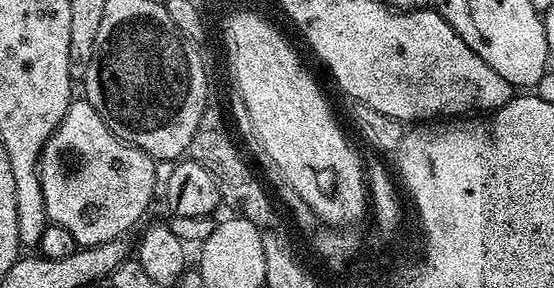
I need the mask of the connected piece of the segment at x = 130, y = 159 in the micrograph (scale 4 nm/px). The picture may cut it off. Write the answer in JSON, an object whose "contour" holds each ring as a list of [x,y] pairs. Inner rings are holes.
{"contour":[[[73,100],[66,116],[55,132],[48,137],[44,153],[40,156],[40,183],[42,200],[53,226],[66,228],[74,236],[77,247],[106,244],[106,240],[124,238],[127,230],[143,216],[154,202],[154,176],[156,162],[138,147],[122,141],[102,120],[102,116],[86,100]]]}

